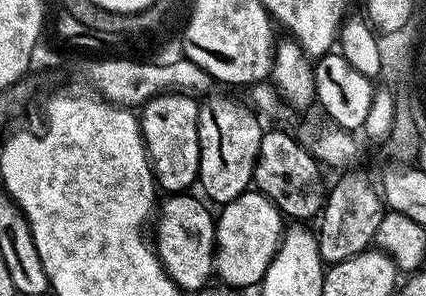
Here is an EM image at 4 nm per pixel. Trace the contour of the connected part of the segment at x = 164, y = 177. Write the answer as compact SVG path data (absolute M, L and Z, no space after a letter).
M179 92L159 94L139 111L140 134L148 149L148 161L152 163L157 187L165 195L183 194L197 185L200 176L199 115L200 102L191 94Z

